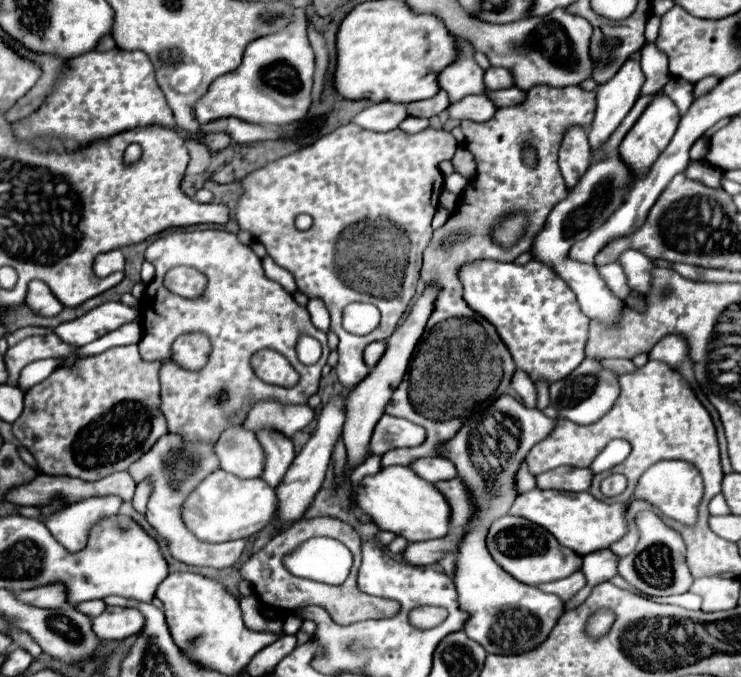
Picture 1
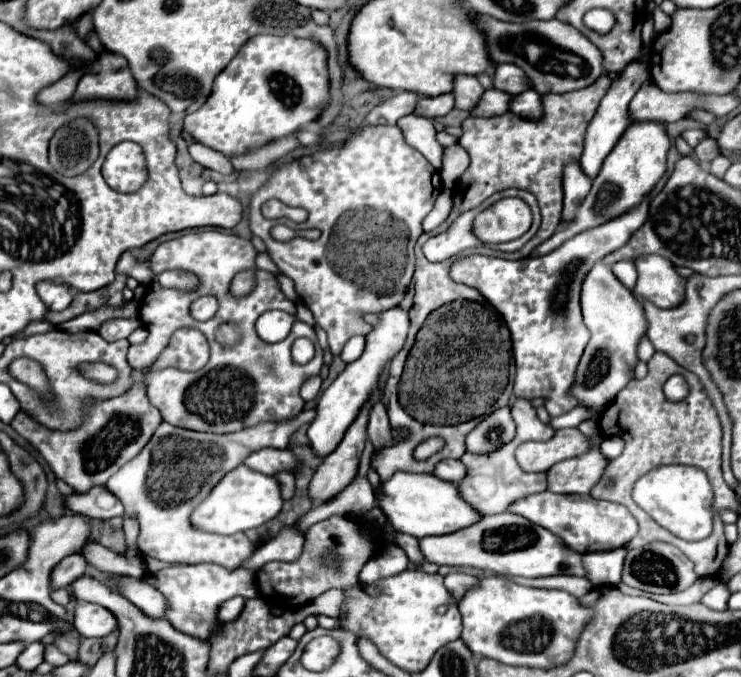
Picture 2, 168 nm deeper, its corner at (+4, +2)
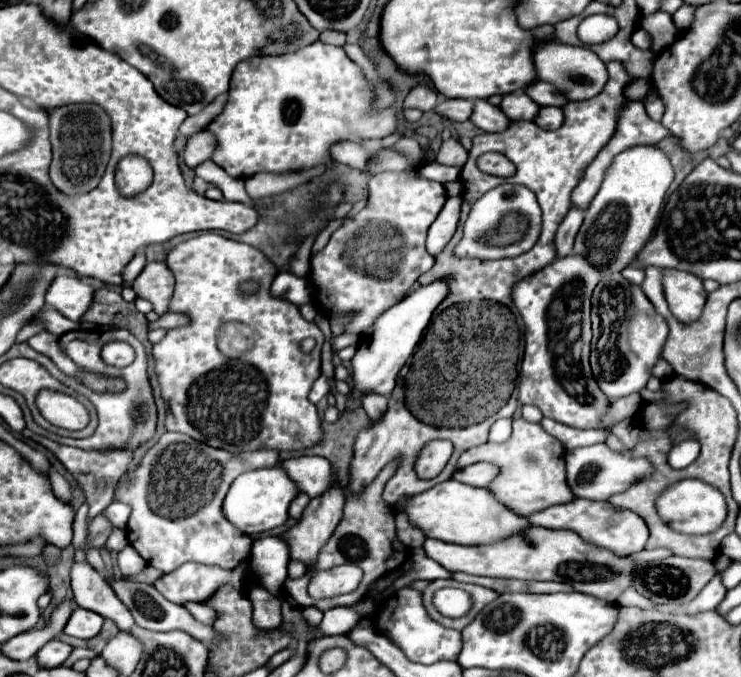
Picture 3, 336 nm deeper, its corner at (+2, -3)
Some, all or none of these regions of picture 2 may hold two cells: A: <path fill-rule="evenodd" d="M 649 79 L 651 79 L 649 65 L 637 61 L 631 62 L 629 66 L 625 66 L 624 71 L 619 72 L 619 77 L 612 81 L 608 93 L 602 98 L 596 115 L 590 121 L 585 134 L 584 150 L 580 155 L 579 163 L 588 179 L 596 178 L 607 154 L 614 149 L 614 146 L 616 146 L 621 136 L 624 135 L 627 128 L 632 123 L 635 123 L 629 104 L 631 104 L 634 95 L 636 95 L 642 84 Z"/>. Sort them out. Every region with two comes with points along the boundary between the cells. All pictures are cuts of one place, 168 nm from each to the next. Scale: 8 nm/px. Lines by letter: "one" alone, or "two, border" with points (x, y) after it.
A: one

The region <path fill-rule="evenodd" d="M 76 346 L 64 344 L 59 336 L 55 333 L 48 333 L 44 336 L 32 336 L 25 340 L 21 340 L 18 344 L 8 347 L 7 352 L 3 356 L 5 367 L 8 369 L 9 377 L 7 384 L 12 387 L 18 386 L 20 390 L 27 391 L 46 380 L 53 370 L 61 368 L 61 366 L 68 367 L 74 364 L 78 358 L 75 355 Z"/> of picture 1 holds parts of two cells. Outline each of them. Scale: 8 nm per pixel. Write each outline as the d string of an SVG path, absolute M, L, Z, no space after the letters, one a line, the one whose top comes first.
M54 332L21 340L18 344L8 347L3 356L9 373L7 384L12 387L17 386L17 380L23 368L40 359L61 359L62 366L65 367L74 364L78 359L75 350L77 350L76 346L64 344Z
M40 359L34 361L31 364L27 364L23 371L20 372L19 380L17 380L17 386L20 390L27 391L40 384L43 380L46 380L53 370L61 368L61 359Z

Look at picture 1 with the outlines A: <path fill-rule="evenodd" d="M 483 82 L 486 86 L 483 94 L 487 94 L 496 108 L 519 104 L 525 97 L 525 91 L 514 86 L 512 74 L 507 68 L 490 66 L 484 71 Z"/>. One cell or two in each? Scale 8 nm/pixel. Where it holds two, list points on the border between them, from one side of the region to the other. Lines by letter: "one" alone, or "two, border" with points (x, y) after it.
A: two, border (513, 86), (495, 90), (486, 89)

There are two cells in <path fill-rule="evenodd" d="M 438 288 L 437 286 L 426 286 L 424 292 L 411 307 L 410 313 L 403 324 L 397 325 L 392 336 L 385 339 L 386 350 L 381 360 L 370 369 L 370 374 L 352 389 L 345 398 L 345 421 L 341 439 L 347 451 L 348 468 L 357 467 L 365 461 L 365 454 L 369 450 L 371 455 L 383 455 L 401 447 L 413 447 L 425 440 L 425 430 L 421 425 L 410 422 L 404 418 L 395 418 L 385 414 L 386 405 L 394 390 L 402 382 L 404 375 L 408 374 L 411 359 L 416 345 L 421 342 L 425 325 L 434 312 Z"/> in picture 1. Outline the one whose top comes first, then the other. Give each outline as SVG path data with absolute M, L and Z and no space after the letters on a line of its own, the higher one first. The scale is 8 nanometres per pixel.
M426 286L424 288L424 292L414 302L403 324L397 325L392 336L384 340L386 342L386 350L381 356L381 360L374 368L370 369L370 374L356 388L352 389L345 398L345 421L341 439L343 439L347 451L348 468L357 467L365 461L365 454L367 454L369 449L373 430L378 424L380 417L385 414L386 405L390 401L394 390L398 388L404 375L408 374L409 365L411 359L413 359L413 352L416 345L421 342L425 325L428 324L432 312L434 312L437 293L437 286Z
M384 414L376 424L369 444L371 455L383 455L401 447L413 447L425 440L421 425Z

